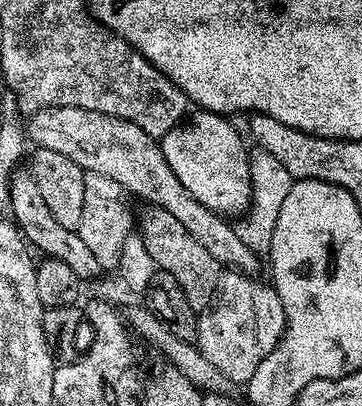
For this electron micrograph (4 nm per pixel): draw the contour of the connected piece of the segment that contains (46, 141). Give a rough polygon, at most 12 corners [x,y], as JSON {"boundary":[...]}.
{"boundary":[[90,109],[27,116],[26,135],[173,215],[221,268],[261,256],[194,201],[159,142]]}

